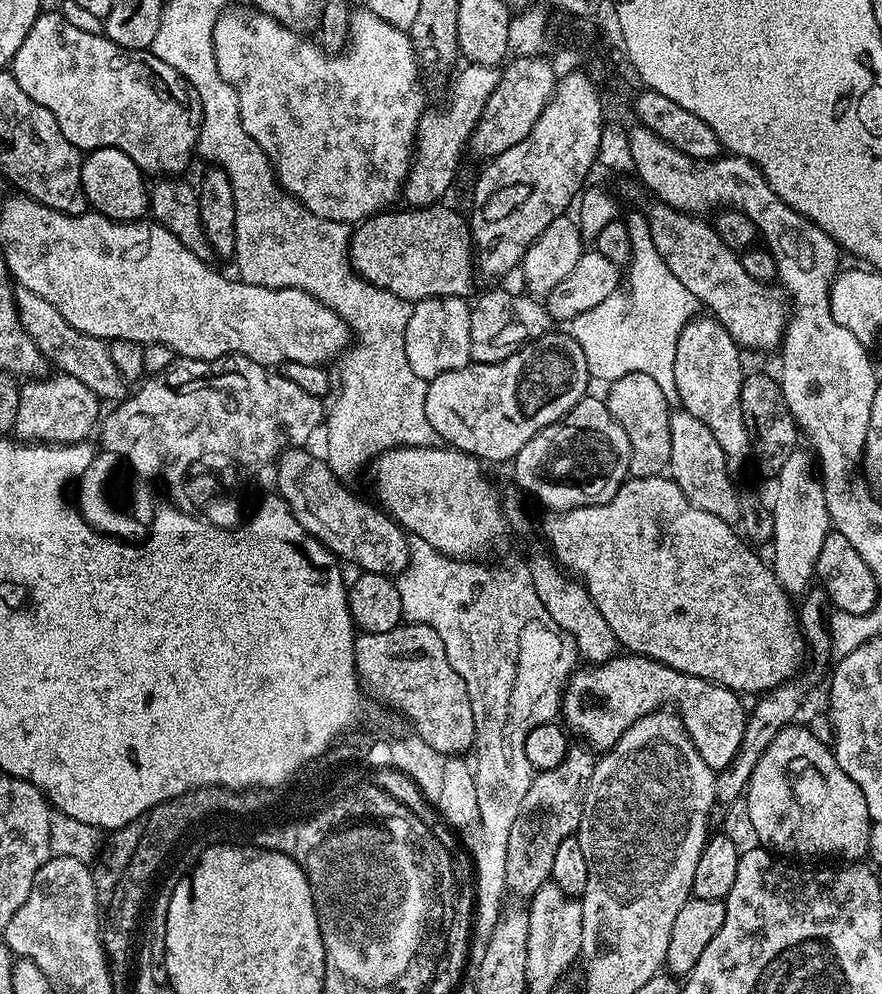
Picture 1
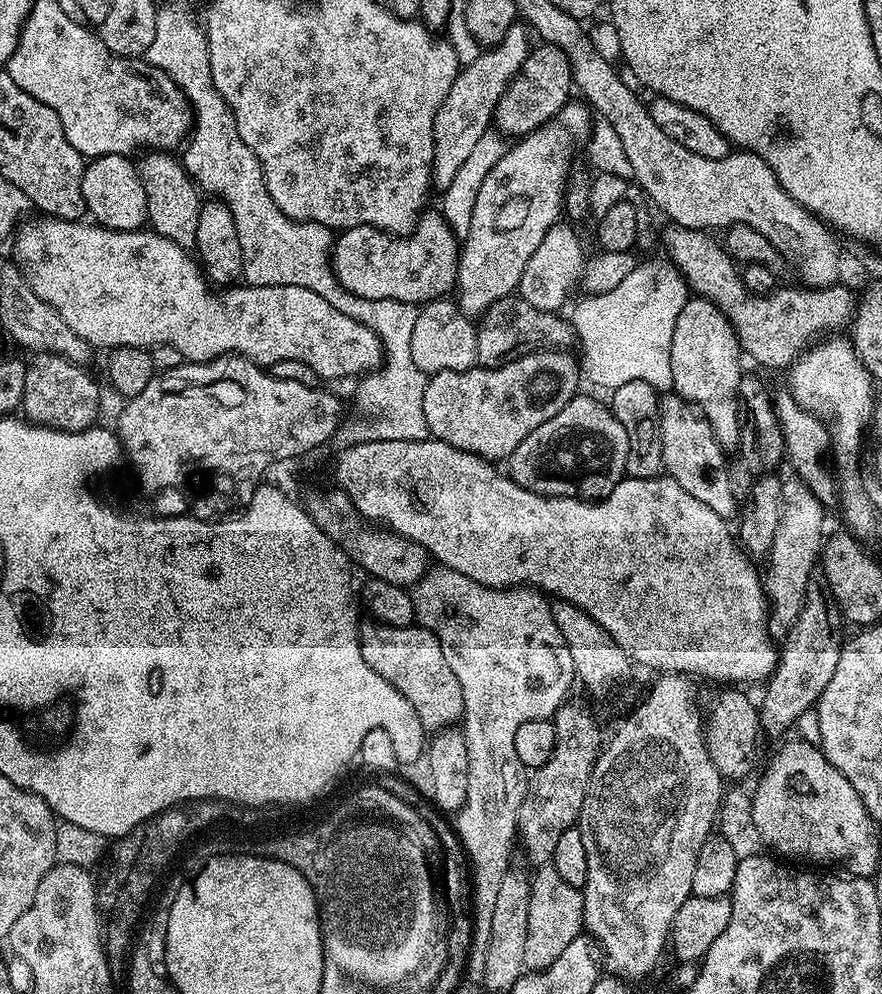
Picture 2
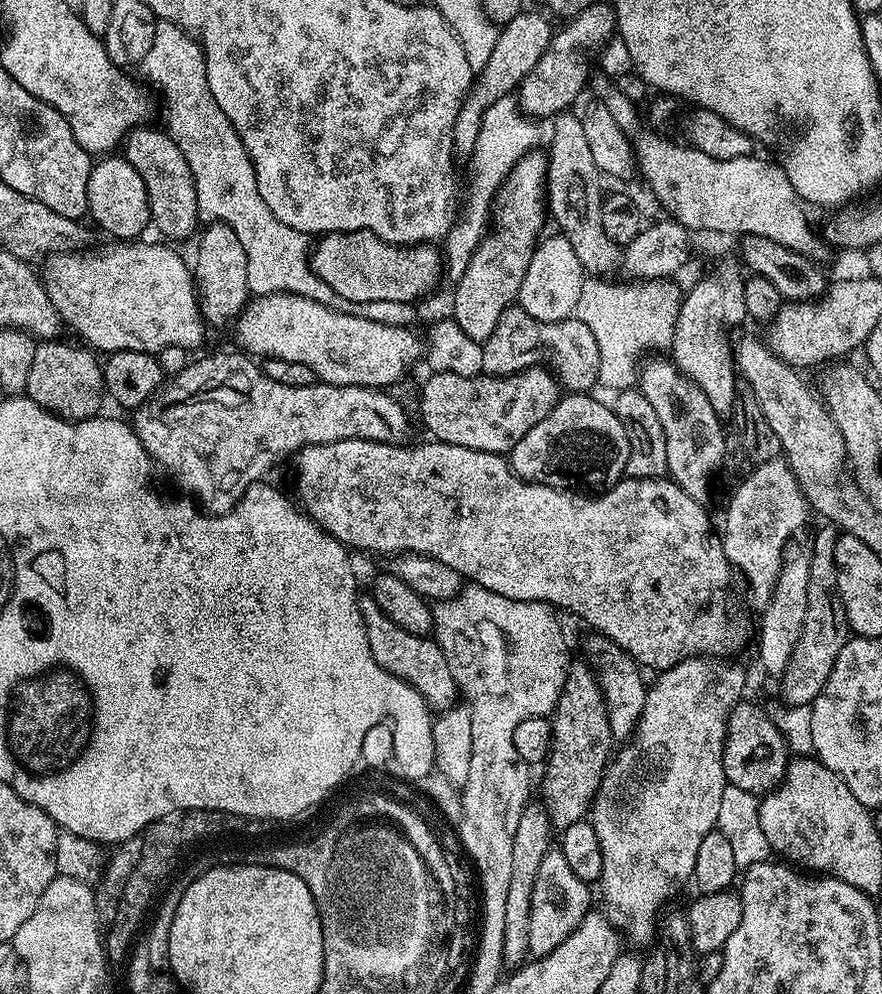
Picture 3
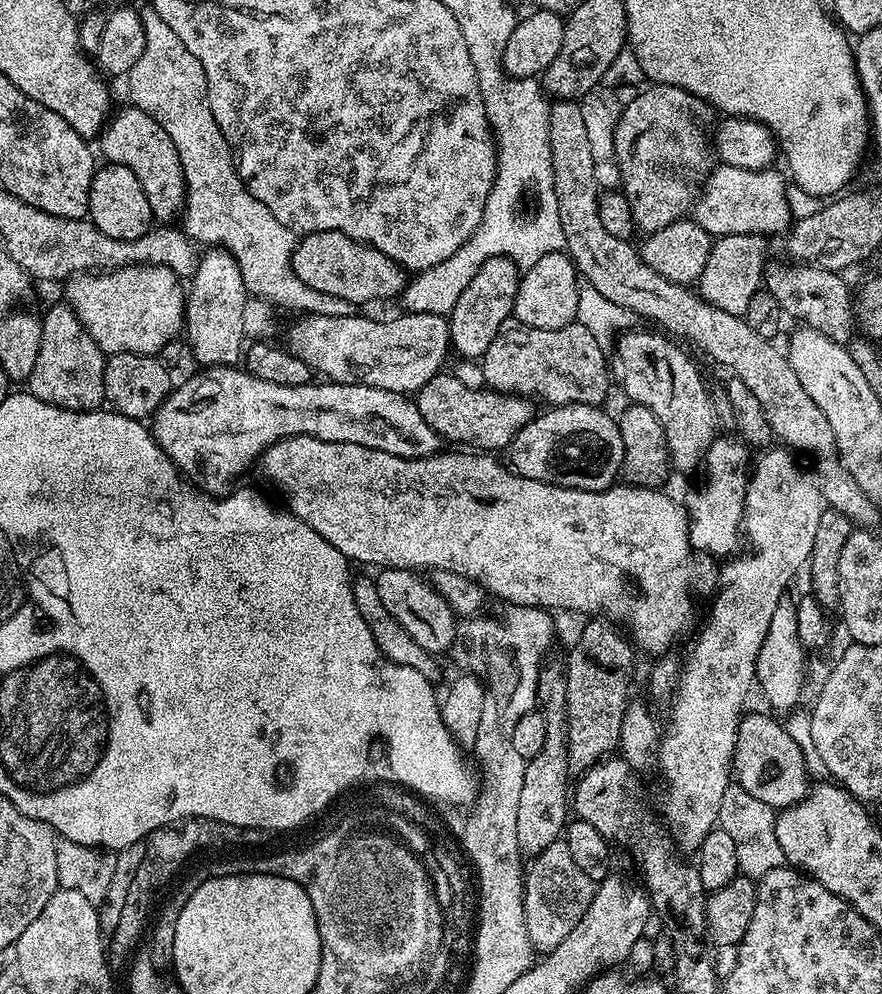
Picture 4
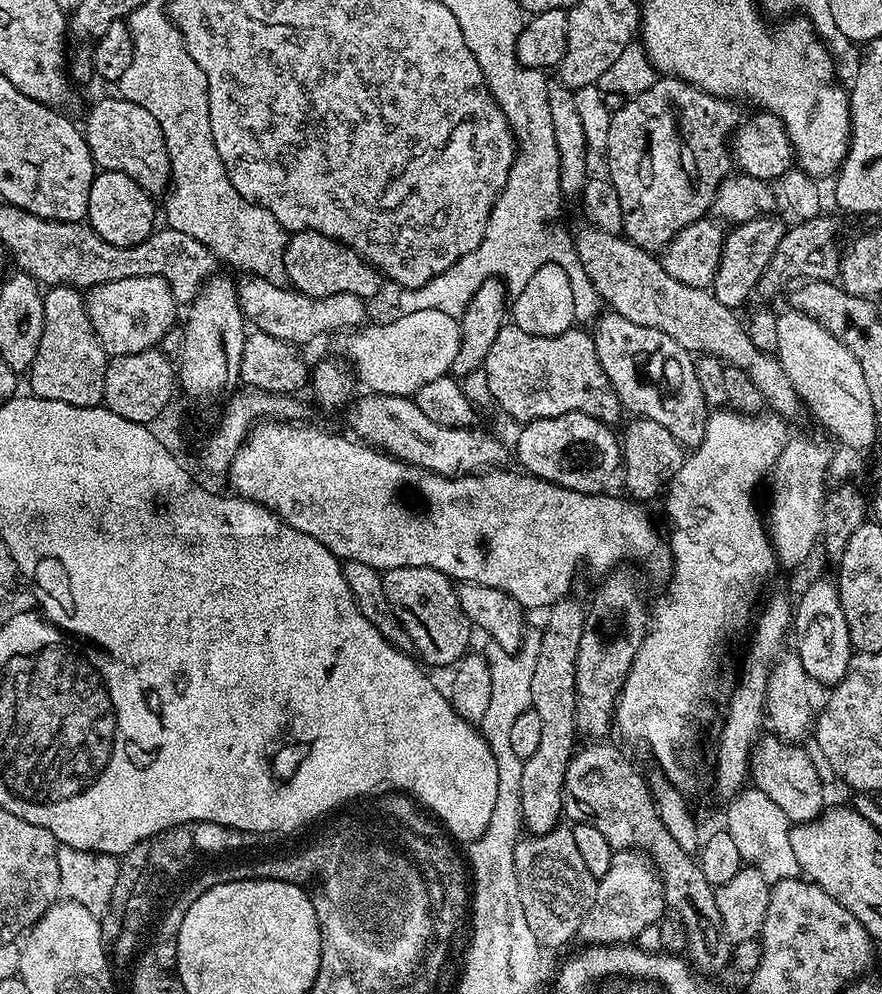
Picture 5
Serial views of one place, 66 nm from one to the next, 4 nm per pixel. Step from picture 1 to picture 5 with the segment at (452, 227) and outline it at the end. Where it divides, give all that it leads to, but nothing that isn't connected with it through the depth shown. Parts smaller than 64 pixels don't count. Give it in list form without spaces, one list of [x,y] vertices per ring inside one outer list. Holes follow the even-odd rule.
[[[293,232],[289,235],[288,245],[284,247],[284,275],[287,283],[295,288],[303,296],[313,296],[326,298],[330,294],[354,294],[371,298],[380,292],[382,277],[371,264],[368,264],[352,248],[347,248],[345,244],[338,243],[337,240],[331,240],[326,234],[317,232]]]

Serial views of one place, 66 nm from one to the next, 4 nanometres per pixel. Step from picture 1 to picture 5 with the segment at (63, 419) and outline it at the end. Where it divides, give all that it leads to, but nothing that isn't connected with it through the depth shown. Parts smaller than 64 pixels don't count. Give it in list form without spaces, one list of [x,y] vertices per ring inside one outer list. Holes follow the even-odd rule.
[[[66,284],[49,287],[44,292],[44,329],[42,330],[42,342],[38,346],[38,358],[34,358],[32,367],[26,376],[26,379],[32,383],[31,395],[41,396],[54,402],[66,402],[70,406],[99,408],[104,402],[106,366],[109,359],[102,342],[98,342],[98,334],[88,317],[85,293],[75,286]]]

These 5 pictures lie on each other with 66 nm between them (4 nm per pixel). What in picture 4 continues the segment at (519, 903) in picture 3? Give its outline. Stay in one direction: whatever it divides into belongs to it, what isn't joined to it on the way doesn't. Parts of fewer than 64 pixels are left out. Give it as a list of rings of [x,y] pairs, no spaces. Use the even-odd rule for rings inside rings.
[[[549,663],[540,669],[537,703],[546,722],[545,745],[541,753],[526,762],[526,775],[522,780],[521,797],[517,809],[517,839],[521,855],[526,858],[537,856],[558,840],[565,831],[570,812],[568,799],[568,735],[565,726],[566,676],[565,669],[558,663]]]

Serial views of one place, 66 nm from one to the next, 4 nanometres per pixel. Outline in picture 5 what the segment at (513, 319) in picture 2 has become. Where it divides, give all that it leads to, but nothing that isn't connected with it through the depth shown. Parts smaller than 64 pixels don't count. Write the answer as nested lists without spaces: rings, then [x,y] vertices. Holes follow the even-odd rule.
[[[505,323],[491,343],[482,371],[490,382],[495,407],[500,407],[512,420],[527,422],[581,412],[598,418],[598,422],[616,426],[622,415],[620,399],[612,391],[606,370],[602,370],[591,335],[579,332],[576,326],[557,336],[535,336],[518,330],[516,324]]]

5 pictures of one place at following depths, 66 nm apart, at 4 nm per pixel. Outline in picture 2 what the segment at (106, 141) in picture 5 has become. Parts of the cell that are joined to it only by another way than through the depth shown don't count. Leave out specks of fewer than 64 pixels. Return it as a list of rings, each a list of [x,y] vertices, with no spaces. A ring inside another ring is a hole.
[[[148,150],[139,157],[141,160],[135,161],[135,166],[142,178],[142,186],[146,190],[147,223],[151,231],[157,232],[159,236],[192,238],[198,230],[202,193],[196,181],[185,170],[183,163],[172,156],[175,155],[168,150]]]

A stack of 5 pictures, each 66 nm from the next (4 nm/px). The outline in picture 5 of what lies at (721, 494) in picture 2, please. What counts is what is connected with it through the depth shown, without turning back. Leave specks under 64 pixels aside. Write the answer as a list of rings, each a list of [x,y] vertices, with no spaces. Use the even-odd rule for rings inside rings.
[[[611,310],[605,311],[595,321],[594,327],[596,332],[593,331],[591,337],[598,350],[598,360],[602,362],[602,370],[606,370],[606,378],[612,384],[612,391],[618,394],[621,409],[628,411],[629,408],[633,417],[653,420],[658,422],[658,426],[666,426],[666,430],[674,434],[676,443],[685,449],[697,448],[706,430],[710,405],[704,400],[702,386],[698,386],[693,353],[678,346],[678,342],[674,342],[670,334],[662,334],[662,330],[650,326],[638,326]]]

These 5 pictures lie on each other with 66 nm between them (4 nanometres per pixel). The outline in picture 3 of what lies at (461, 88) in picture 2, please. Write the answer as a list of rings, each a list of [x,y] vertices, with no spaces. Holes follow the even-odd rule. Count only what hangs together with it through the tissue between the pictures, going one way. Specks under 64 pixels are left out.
[[[522,10],[514,18],[510,18],[508,24],[500,28],[498,46],[494,46],[494,54],[490,54],[490,62],[486,62],[486,66],[479,69],[472,87],[469,88],[464,105],[458,110],[458,118],[454,122],[452,131],[452,146],[457,153],[472,153],[478,142],[478,130],[484,111],[498,98],[515,93],[526,78],[526,74],[534,70],[538,58],[546,54],[546,46],[550,46],[554,35],[554,27],[552,28],[551,24],[553,21],[543,11],[540,11],[541,13],[528,11]]]

